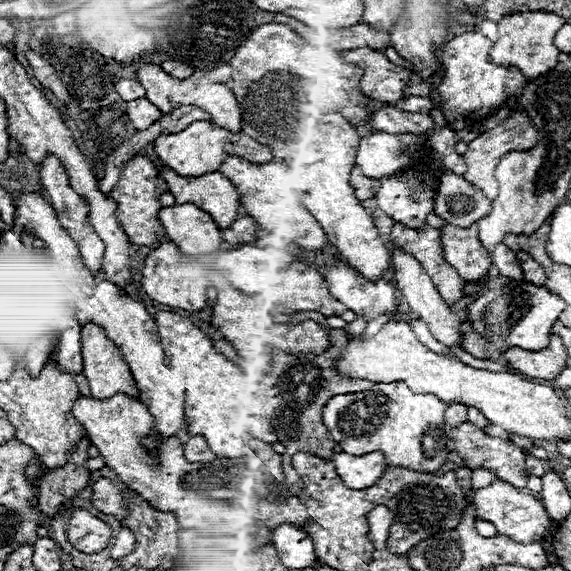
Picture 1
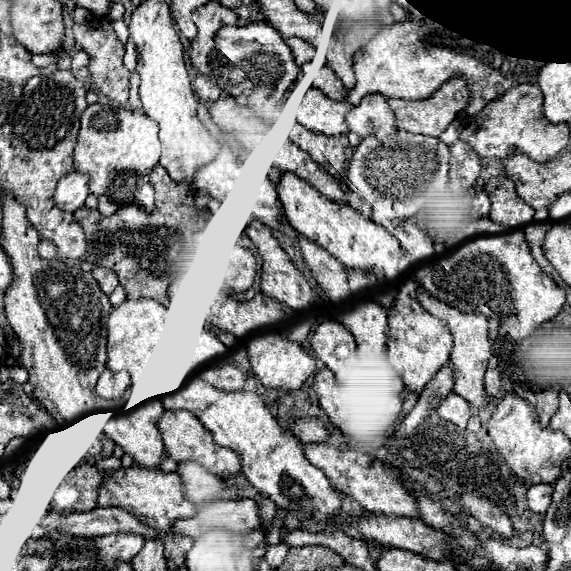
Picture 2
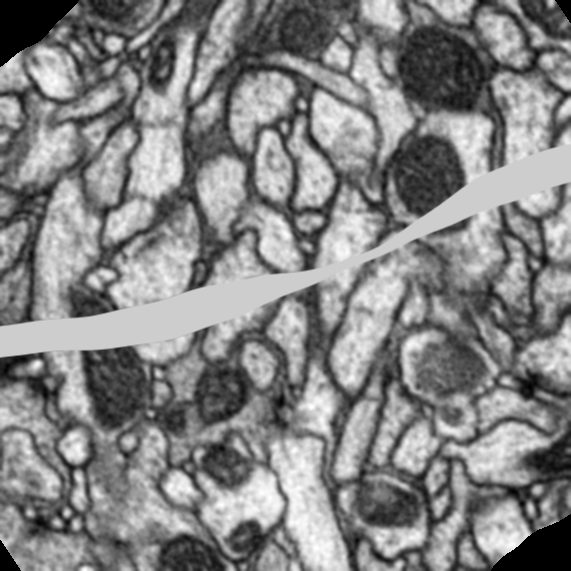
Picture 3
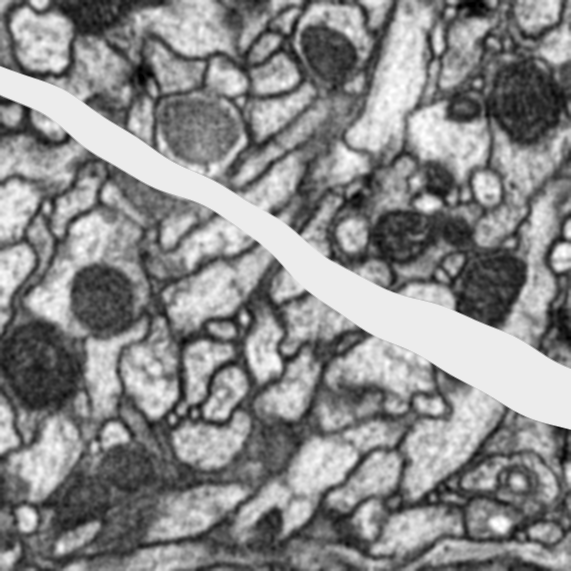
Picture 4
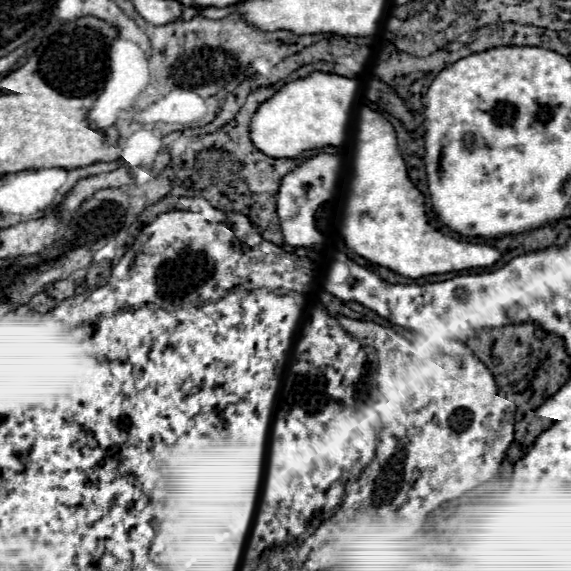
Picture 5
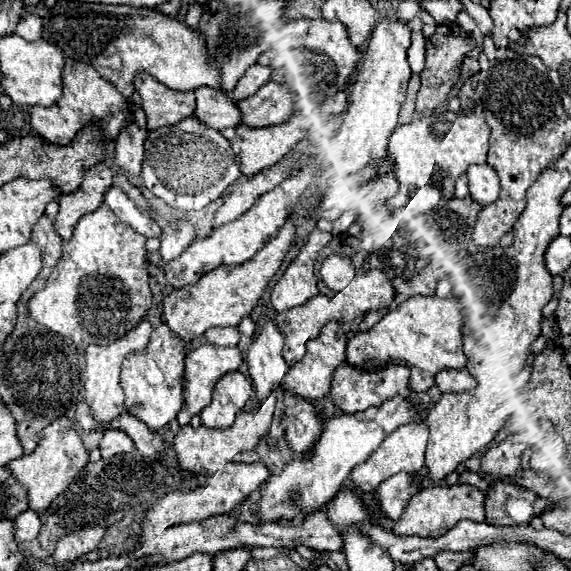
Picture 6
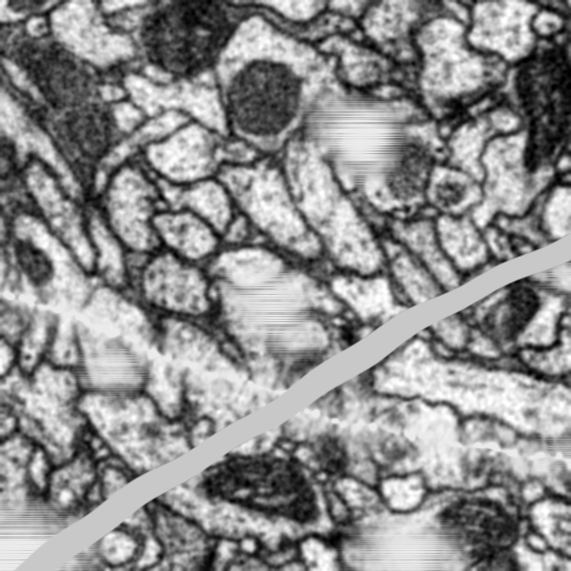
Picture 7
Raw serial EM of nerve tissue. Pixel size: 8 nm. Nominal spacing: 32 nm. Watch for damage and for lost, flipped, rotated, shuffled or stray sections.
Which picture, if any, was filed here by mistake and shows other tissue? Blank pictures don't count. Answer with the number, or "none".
5

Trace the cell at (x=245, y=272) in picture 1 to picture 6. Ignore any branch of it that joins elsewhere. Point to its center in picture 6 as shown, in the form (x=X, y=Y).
(x=268, y=370)

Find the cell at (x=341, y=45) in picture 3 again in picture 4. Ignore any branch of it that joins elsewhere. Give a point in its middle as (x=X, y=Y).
(x=114, y=434)

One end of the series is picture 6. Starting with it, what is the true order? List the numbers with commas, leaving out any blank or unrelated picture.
6, 4, 2, 3, 7, 1

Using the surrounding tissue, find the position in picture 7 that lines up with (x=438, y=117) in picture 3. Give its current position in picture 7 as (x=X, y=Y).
(x=225, y=63)

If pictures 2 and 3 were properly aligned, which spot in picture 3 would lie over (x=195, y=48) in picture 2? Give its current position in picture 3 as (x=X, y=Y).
(x=357, y=533)

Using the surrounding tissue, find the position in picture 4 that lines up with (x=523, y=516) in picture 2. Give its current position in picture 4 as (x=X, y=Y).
(x=43, y=538)

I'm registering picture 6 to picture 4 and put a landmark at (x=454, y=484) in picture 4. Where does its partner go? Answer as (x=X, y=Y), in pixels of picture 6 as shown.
(x=475, y=466)

